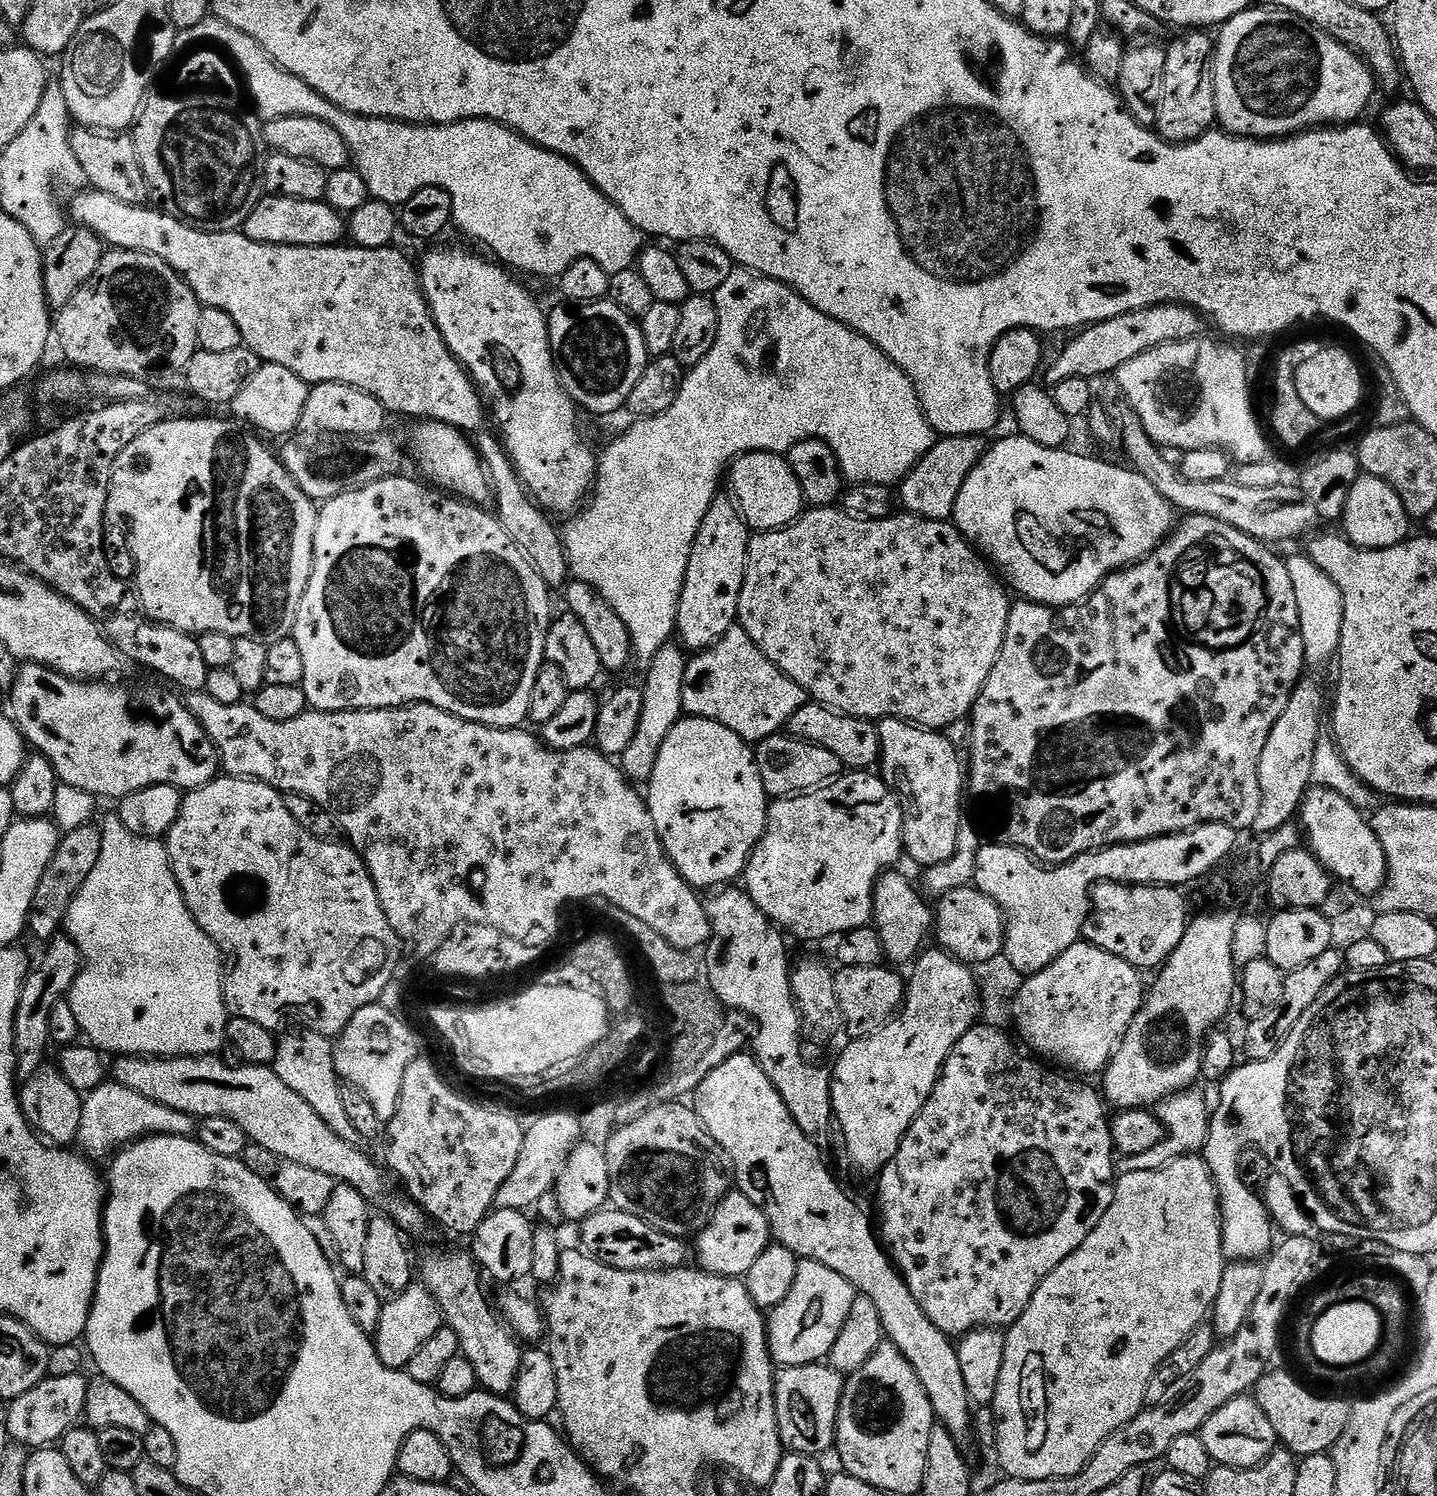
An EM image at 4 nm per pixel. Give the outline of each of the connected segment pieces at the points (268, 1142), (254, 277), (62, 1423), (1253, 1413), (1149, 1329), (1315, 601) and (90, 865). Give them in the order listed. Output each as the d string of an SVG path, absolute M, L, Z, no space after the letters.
M215 1055L210 1056L173 1056L171 1058L145 1058L142 1056L116 1056L113 1059L113 1064L110 1064L110 1076L113 1081L120 1083L122 1086L126 1086L129 1090L136 1090L140 1094L144 1094L146 1098L153 1099L154 1102L162 1103L166 1107L170 1107L172 1110L178 1110L183 1114L190 1115L195 1118L203 1118L205 1116L217 1116L218 1118L226 1118L227 1120L233 1120L238 1122L238 1126L242 1126L242 1130L248 1135L251 1143L262 1146L266 1150L270 1150L270 1154L278 1154L282 1158L290 1158L290 1162L298 1162L298 1166L307 1166L309 1170L318 1170L321 1174L330 1174L330 1178L341 1184L348 1184L354 1190L358 1190L358 1194L362 1194L362 1198L368 1200L369 1205L376 1206L381 1204L383 1211L393 1220L396 1225L399 1226L401 1233L409 1234L413 1232L414 1235L420 1236L424 1232L424 1223L426 1223L426 1217L423 1208L416 1203L415 1200L409 1198L407 1195L401 1194L401 1196L391 1196L388 1193L388 1180L385 1169L375 1164L366 1153L360 1148L355 1148L357 1145L351 1140L342 1138L338 1134L334 1134L334 1130L330 1130L330 1126L326 1126L326 1122L322 1122L322 1118L318 1118L318 1114L314 1114L314 1110L308 1105L304 1099L298 1098L298 1094L294 1094L294 1090L290 1090L290 1086L286 1086L286 1082L282 1082L282 1078L278 1078L278 1074L268 1066L233 1066L231 1063L225 1062L223 1059L217 1058Z
M80 190L75 193L70 204L70 216L77 225L90 229L98 238L103 240L105 245L122 250L138 250L146 254L154 254L162 258L173 268L179 276L184 277L184 281L194 290L194 294L205 308L217 308L226 310L230 318L234 318L234 323L238 330L242 330L244 339L243 347L254 350L258 358L265 364L281 364L286 366L286 370L294 370L298 378L302 378L309 386L314 384L325 384L326 382L342 382L346 386L354 386L382 402L385 413L396 416L413 416L413 421L423 422L433 420L442 422L451 428L459 428L465 434L475 434L485 427L486 405L476 385L468 377L468 371L461 366L456 355L446 346L438 326L434 322L432 312L428 309L428 300L424 296L424 289L420 286L418 268L412 264L396 249L396 246L386 248L358 248L355 246L325 246L323 248L307 248L297 244L263 244L254 242L244 236L243 231L235 232L200 232L197 228L187 228L185 224L179 224L173 216L165 216L163 211L152 206L141 206L138 204L127 204L118 202L118 198L110 198L110 194L97 192L95 190Z
M81 1374L70 1378L48 1376L34 1390L26 1390L7 1405L6 1430L12 1444L35 1450L59 1445L60 1439L81 1423L86 1406L86 1394L90 1383L89 1377Z
M1245 1394L1226 1402L1200 1427L1198 1435L1202 1438L1213 1465L1222 1468L1256 1468L1270 1454L1276 1451L1278 1441L1270 1418L1262 1414L1262 1406L1251 1395Z
M1193 1154L1171 1160L1165 1168L1158 1170L1138 1170L1137 1172L1123 1173L1115 1181L1114 1198L1110 1202L1110 1210L1102 1214L1102 1222L1090 1230L1090 1238L1066 1258L1066 1262L1059 1264L1052 1273L1038 1286L1034 1298L1030 1298L1030 1306L1007 1329L1004 1341L1006 1342L1006 1358L1002 1358L1002 1378L998 1378L998 1394L994 1411L998 1426L998 1446L996 1456L1005 1468L1007 1475L1014 1480L1053 1480L1063 1476L1077 1476L1084 1471L1090 1458L1110 1438L1110 1434L1126 1426L1144 1411L1146 1386L1150 1386L1150 1378L1194 1334L1199 1324L1209 1319L1214 1302L1218 1298L1218 1290L1222 1287L1222 1274L1226 1267L1226 1257L1223 1252L1223 1232L1220 1229L1219 1194L1212 1181L1212 1172L1203 1155Z
M1306 555L1287 557L1290 582L1294 585L1294 598L1298 602L1298 618L1302 630L1302 646L1304 658L1309 665L1320 668L1337 659L1344 625L1344 603L1342 590L1334 586L1334 578L1330 574L1318 570L1314 562Z
M89 822L78 826L73 832L64 832L60 837L60 845L50 858L50 866L46 866L46 874L42 874L42 882L38 882L38 891L34 893L32 909L29 912L27 931L36 940L47 942L61 935L65 927L68 911L86 878L90 878L90 870L98 866L98 854L102 854L102 831Z

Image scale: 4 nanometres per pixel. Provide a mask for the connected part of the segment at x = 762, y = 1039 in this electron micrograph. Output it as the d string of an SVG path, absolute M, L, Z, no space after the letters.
M724 886L709 896L712 897L707 897L706 907L712 939L706 945L706 984L725 1009L747 1016L754 1025L754 1055L760 1069L770 1078L782 1102L786 1102L802 1134L821 1138L834 1128L832 1073L827 1067L808 1068L800 1057L802 1021L792 996L792 968L784 945L785 933L758 910L743 887Z

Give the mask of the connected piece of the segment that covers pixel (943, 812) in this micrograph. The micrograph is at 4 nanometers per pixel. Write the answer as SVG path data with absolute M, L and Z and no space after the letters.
M889 718L879 721L878 727L880 729L880 763L878 765L879 775L882 777L885 784L897 793L900 798L900 805L904 811L904 850L907 859L912 859L914 863L921 864L921 869L927 870L938 866L938 862L946 862L946 858L950 858L956 852L958 846L958 834L962 827L962 821L960 821L960 803L966 800L966 772L962 767L962 756L956 753L956 748L950 741L944 737L939 731L931 728L922 728L915 724L909 724L906 720L897 720L895 718Z

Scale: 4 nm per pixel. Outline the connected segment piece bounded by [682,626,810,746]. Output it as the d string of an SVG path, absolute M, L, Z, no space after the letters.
M739 626L732 627L718 643L695 653L686 666L686 682L682 682L682 706L687 715L718 722L750 746L783 733L790 718L809 700L802 686L778 670Z

